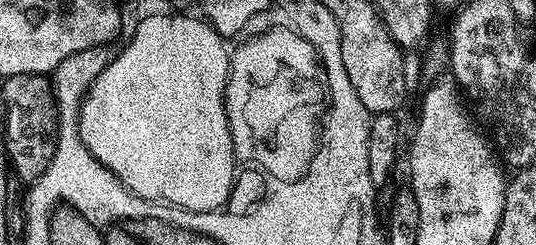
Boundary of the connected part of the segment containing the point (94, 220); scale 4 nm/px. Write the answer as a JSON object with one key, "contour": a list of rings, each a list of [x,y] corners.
{"contour":[[[107,45],[87,47],[84,51],[77,51],[71,55],[70,66],[59,70],[51,78],[52,90],[56,95],[56,109],[60,112],[60,128],[56,140],[54,159],[50,159],[50,167],[37,181],[31,182],[28,198],[24,201],[24,217],[28,221],[37,221],[40,227],[47,226],[49,216],[59,203],[65,203],[88,220],[91,225],[104,227],[109,222],[115,223],[125,216],[122,207],[135,202],[135,194],[116,178],[90,151],[77,145],[79,137],[76,129],[76,121],[80,109],[84,105],[84,99],[88,95],[92,84],[106,71],[106,67],[114,56],[113,50]]]}

